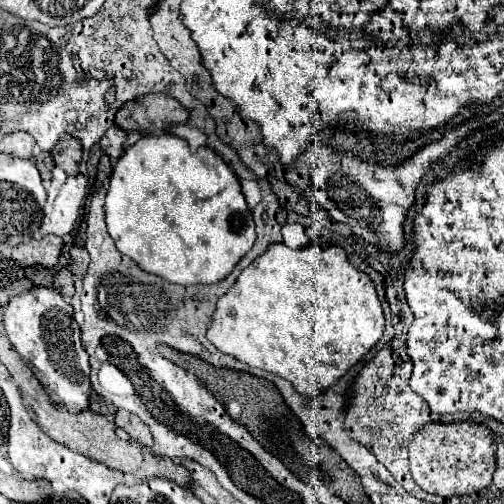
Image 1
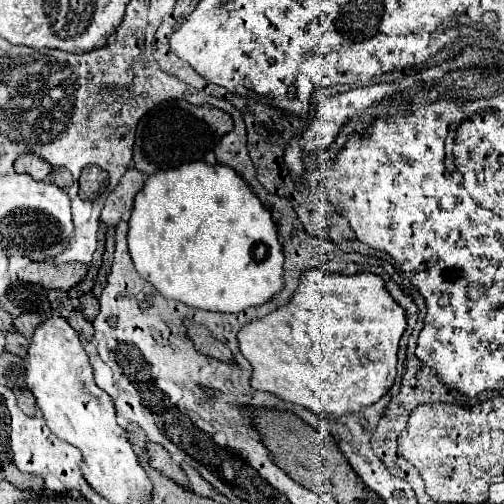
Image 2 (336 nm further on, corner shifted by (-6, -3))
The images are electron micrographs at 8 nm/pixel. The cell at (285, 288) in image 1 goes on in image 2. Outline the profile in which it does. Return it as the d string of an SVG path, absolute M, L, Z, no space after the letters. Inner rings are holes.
M311 269L301 275L301 283L291 297L291 303L245 325L237 339L241 353L253 367L253 389L269 391L275 397L311 409L317 415L341 417L377 403L391 389L397 377L397 349L405 327L405 309L389 295L385 281L379 275L357 273L349 277Z

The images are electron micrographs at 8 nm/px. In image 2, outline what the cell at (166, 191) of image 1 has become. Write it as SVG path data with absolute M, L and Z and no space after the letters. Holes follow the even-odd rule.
M195 161L151 175L135 197L127 241L137 273L163 297L181 301L187 307L239 313L247 307L263 305L283 289L285 257L277 239L277 225L251 187L225 165L213 167Z

